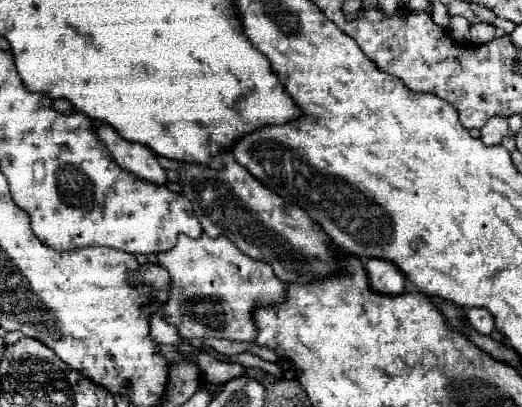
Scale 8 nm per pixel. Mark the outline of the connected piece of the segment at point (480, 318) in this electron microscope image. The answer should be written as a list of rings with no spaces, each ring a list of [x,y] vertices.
[[[471,308],[471,310],[467,310],[467,318],[479,334],[491,334],[495,328],[493,316],[487,308]]]

